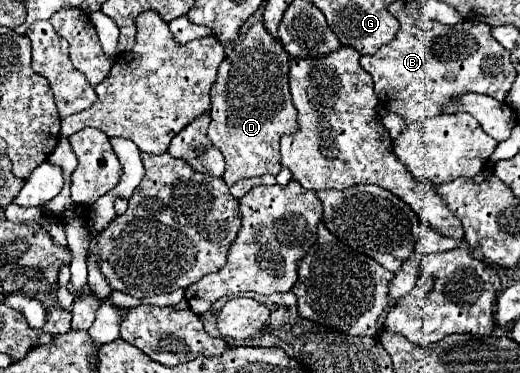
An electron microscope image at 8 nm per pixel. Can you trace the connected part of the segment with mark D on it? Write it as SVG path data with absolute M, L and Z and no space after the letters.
M255 22L243 40L233 44L233 52L225 56L219 66L217 80L211 88L211 124L209 124L209 140L217 146L225 156L225 174L223 180L227 186L233 186L241 178L253 178L263 174L277 174L281 170L279 156L279 138L281 134L289 134L297 130L297 110L291 102L289 92L289 54L285 52L281 40L273 38L263 22Z

